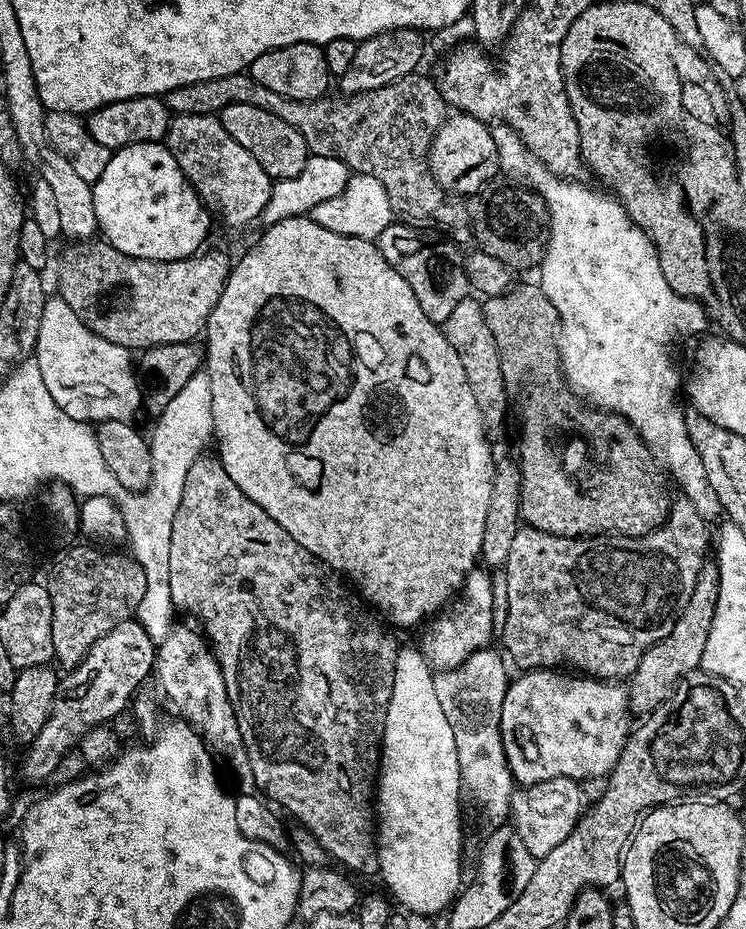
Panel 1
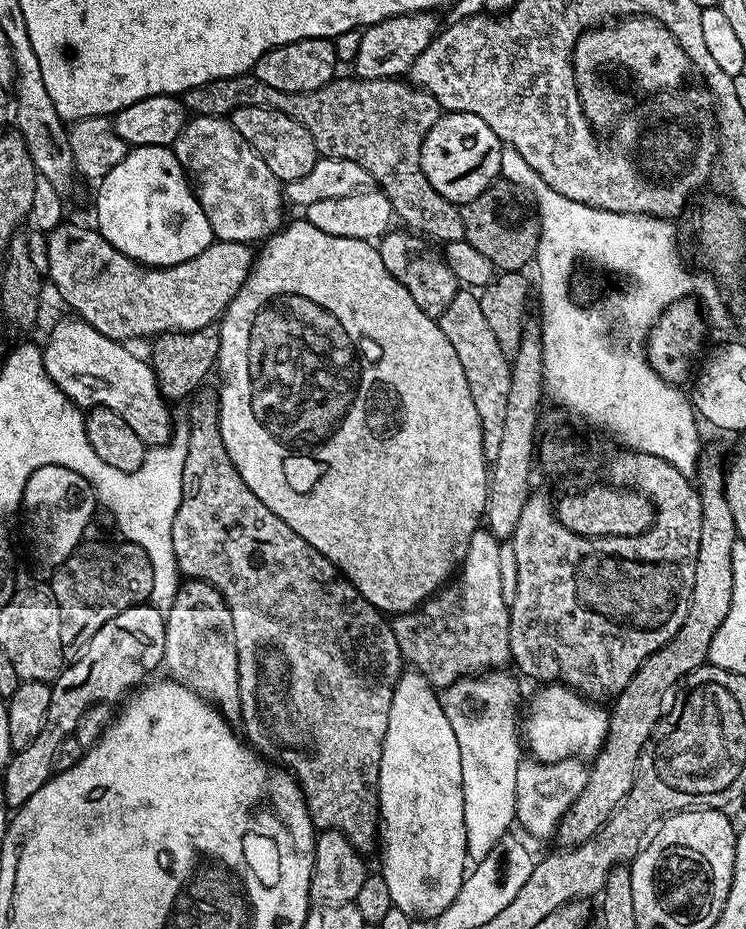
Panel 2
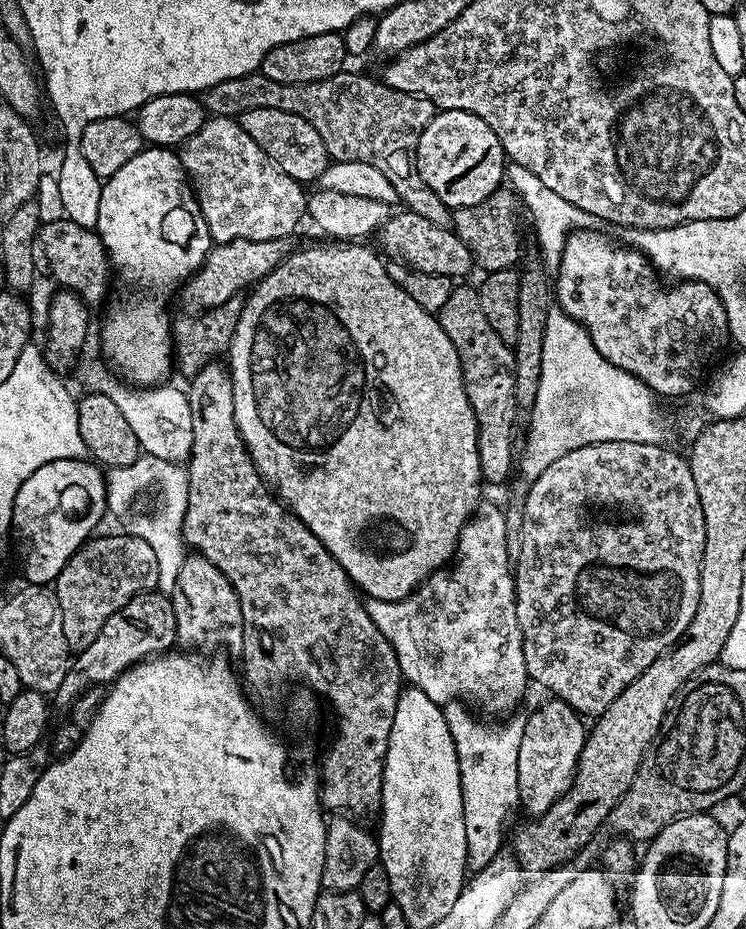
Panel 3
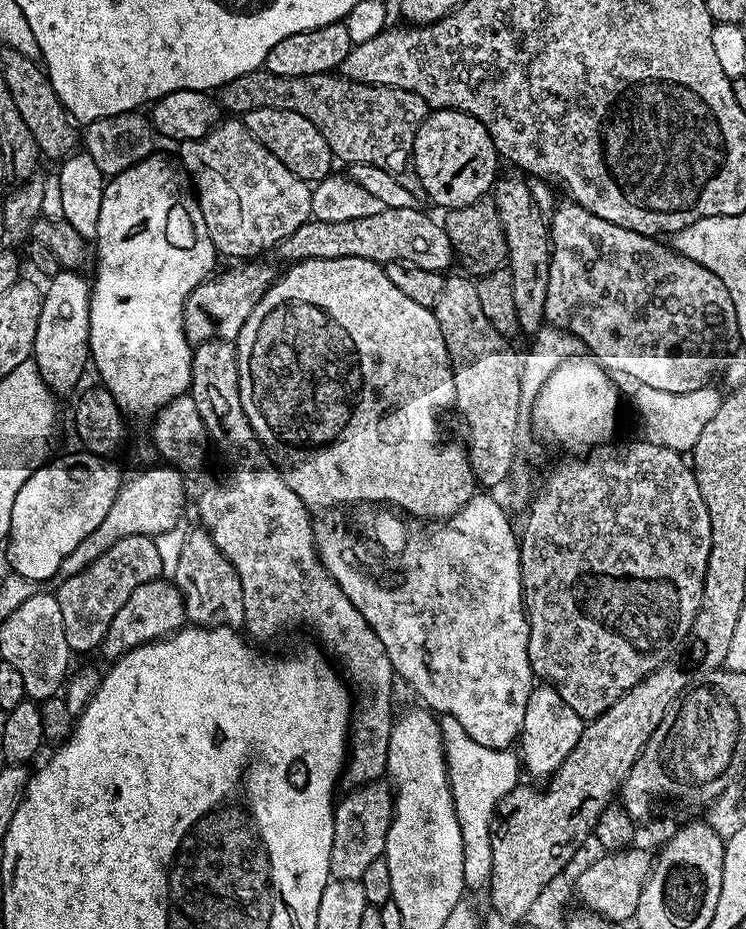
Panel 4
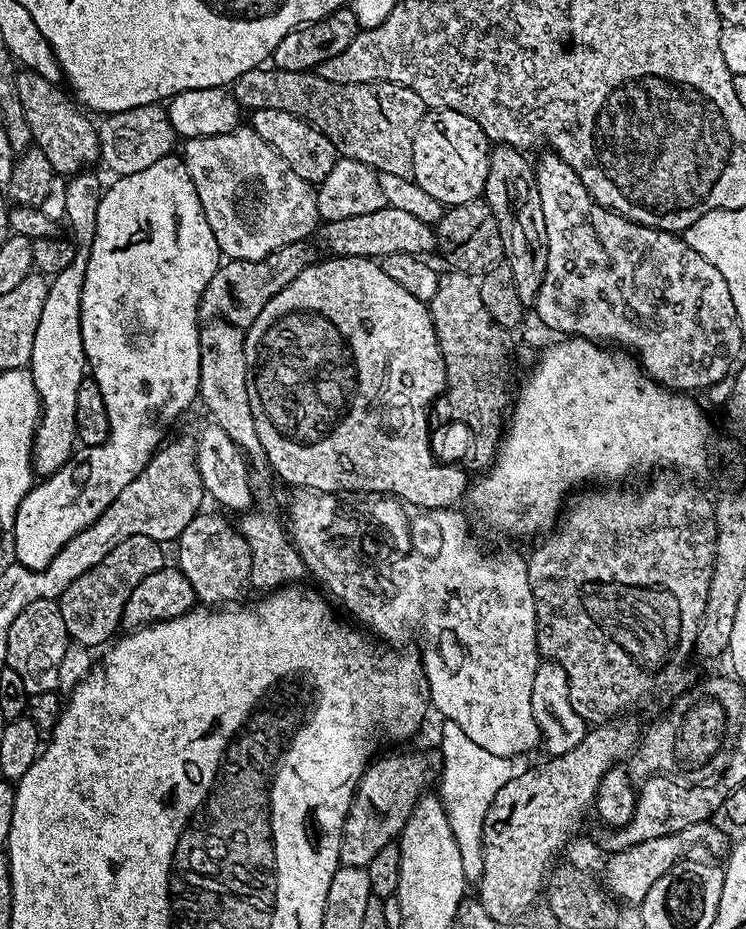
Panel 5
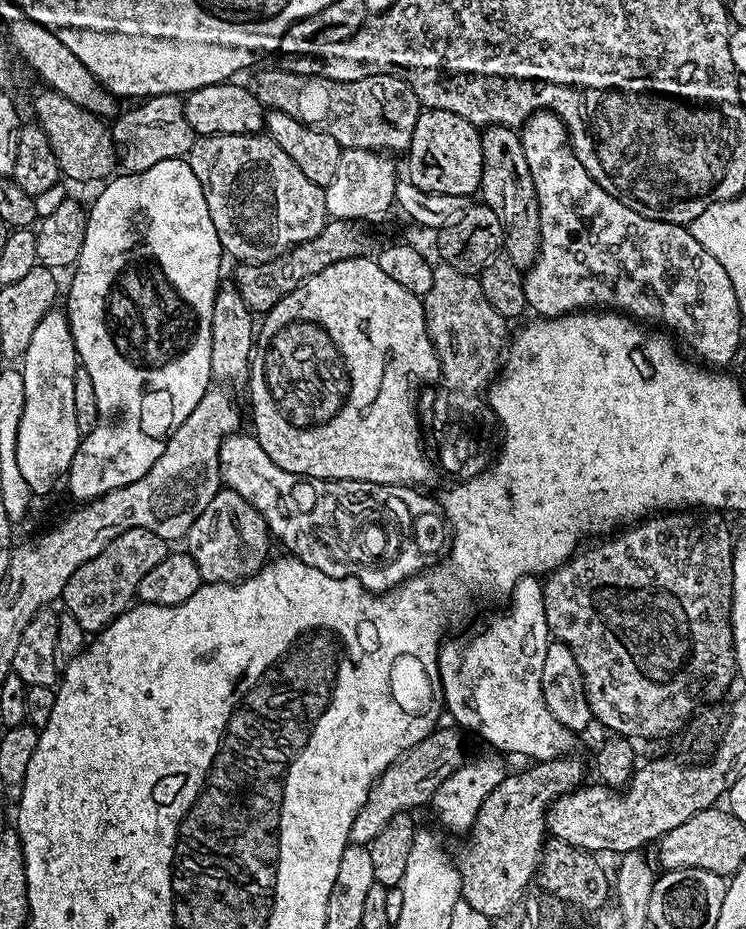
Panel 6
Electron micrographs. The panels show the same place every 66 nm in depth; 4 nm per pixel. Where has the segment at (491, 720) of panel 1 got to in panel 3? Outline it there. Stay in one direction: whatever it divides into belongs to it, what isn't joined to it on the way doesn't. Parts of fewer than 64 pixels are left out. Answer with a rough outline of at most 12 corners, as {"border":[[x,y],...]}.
{"border":[[443,705],[460,767],[467,871],[501,855],[524,725]]}

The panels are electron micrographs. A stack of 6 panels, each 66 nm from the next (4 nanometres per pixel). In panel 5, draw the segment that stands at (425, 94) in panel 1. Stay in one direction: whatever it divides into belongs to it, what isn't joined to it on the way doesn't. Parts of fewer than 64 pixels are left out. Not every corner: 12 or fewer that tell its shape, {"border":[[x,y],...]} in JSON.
{"border":[[246,70],[241,109],[286,110],[343,159],[412,170],[426,106],[401,84]]}

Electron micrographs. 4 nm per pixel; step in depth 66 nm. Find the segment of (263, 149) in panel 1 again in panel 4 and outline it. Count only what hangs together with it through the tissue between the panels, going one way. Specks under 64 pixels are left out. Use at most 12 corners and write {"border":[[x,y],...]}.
{"border":[[250,110],[242,122],[286,170],[324,180],[326,138],[294,110]]}

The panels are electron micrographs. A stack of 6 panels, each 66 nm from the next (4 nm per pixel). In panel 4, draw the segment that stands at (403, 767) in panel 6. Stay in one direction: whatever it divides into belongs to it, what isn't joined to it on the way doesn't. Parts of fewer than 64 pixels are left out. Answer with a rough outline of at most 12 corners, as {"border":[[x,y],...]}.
{"border":[[394,792],[339,797],[331,879],[359,880],[386,851]]}

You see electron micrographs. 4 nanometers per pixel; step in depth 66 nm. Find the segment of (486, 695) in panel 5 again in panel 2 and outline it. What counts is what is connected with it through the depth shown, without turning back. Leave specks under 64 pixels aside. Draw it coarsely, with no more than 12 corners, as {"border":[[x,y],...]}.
{"border":[[468,539],[454,579],[391,621],[437,690],[512,655],[500,548]]}

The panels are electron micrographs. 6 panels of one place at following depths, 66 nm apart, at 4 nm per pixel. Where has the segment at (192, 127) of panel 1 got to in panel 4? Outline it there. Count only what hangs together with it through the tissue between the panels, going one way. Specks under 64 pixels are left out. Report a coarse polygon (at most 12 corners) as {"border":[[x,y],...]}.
{"border":[[239,119],[179,145],[217,253],[256,258],[312,188]]}

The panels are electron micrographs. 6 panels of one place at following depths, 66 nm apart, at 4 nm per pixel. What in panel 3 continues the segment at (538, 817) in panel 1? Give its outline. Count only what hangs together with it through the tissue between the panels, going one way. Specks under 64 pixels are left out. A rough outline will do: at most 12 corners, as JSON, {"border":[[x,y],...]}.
{"border":[[548,698],[523,721],[518,804],[540,817],[571,788],[586,724]]}

